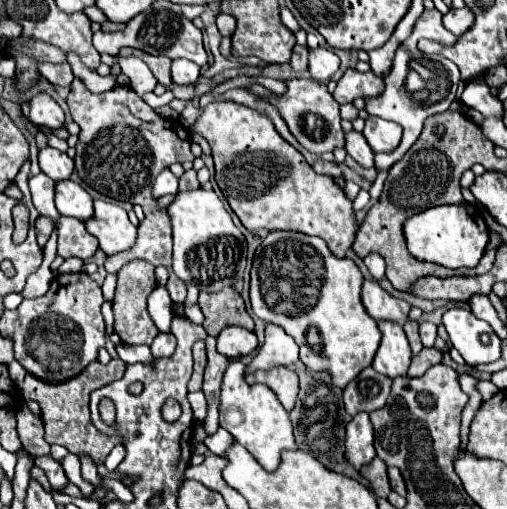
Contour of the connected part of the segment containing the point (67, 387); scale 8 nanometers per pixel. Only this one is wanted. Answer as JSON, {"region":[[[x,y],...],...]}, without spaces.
{"region":[[[116,358],[110,360],[108,364],[102,364],[98,360],[90,362],[78,376],[66,380],[64,384],[46,384],[46,380],[34,380],[34,376],[26,374],[24,382],[18,386],[20,396],[24,396],[24,400],[36,400],[42,408],[42,422],[46,428],[46,442],[48,444],[60,444],[64,448],[68,448],[72,454],[88,454],[96,464],[104,462],[104,458],[110,454],[110,450],[120,444],[120,436],[106,436],[102,432],[98,432],[90,420],[90,410],[88,410],[88,400],[90,400],[90,392],[96,388],[102,388],[114,380],[120,380],[126,372],[126,364]]]}

